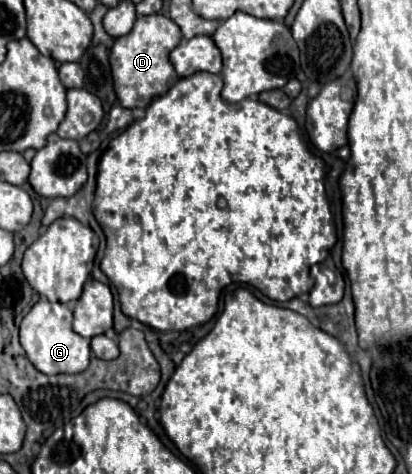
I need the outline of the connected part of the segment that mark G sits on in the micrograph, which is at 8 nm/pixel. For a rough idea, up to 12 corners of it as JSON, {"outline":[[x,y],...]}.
{"outline":[[39,299],[19,325],[45,375],[85,371],[89,339]]}

